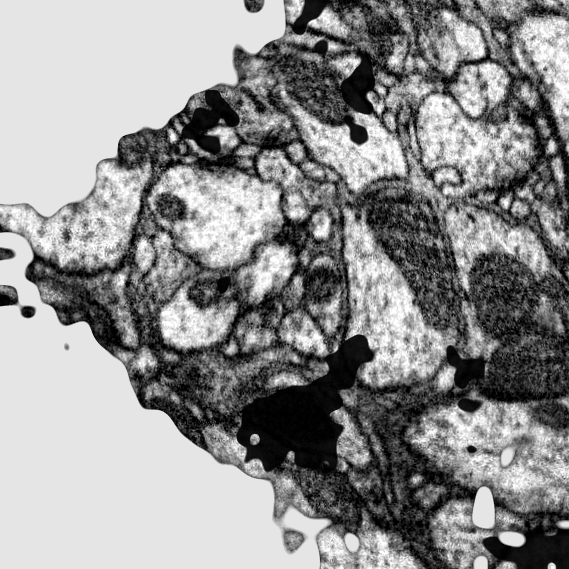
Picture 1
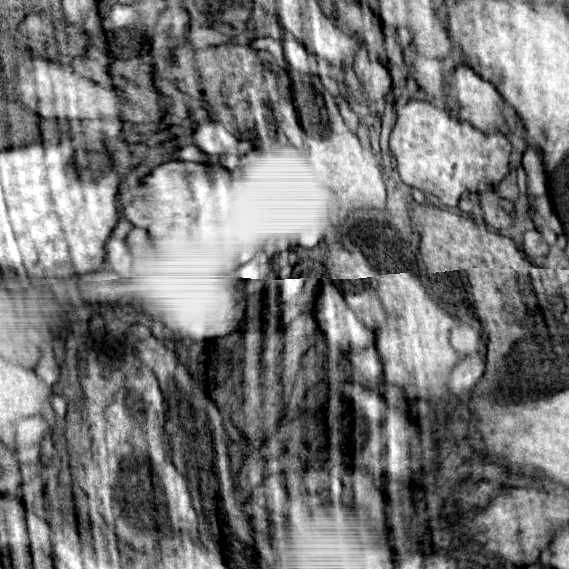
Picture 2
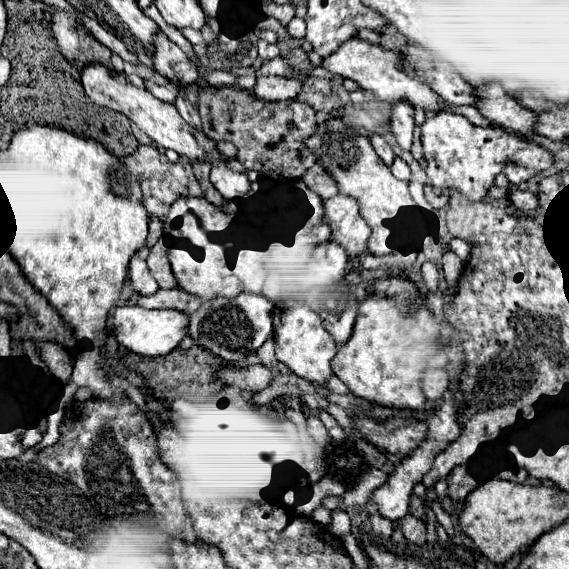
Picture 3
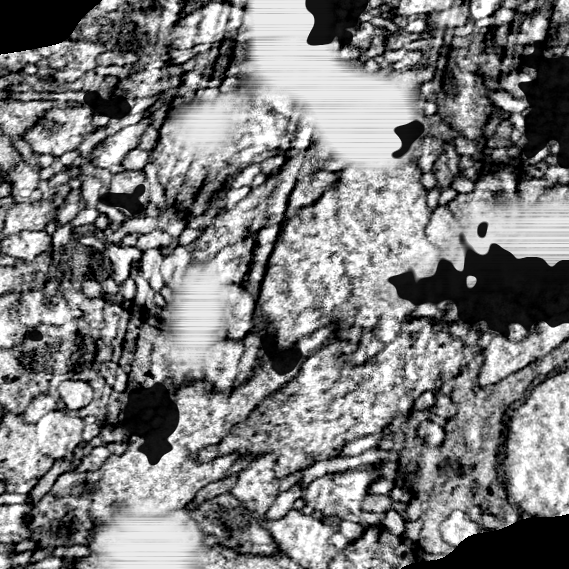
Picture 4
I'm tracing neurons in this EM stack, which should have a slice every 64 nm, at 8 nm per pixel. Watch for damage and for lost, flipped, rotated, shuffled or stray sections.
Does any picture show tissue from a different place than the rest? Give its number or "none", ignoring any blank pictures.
4

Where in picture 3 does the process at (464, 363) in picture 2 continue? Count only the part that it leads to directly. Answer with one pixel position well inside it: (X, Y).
(436, 383)

